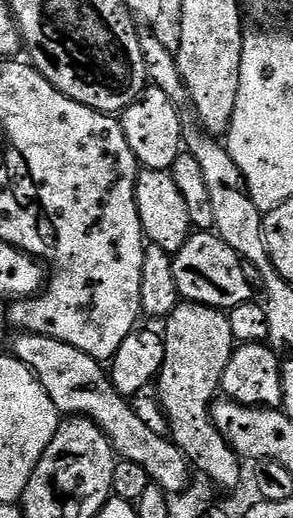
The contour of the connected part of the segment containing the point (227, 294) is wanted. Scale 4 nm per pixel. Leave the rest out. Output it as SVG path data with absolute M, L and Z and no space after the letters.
M214 232L190 234L190 237L173 257L173 274L175 275L175 283L178 296L189 302L190 304L210 306L213 309L228 311L237 306L241 306L245 302L254 300L255 289L254 284L246 276L244 270L241 270L241 259L232 251L228 245Z

